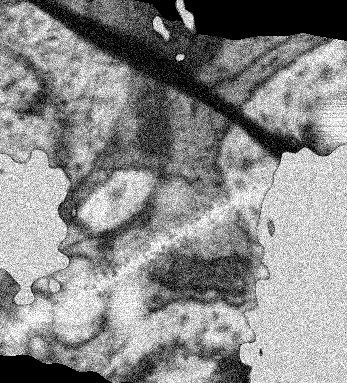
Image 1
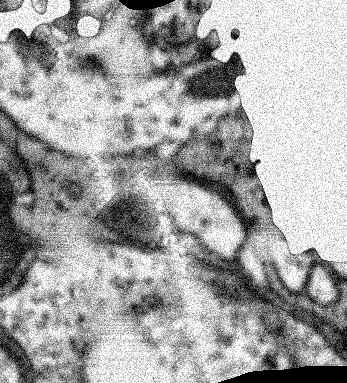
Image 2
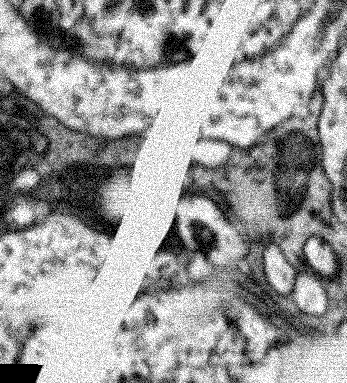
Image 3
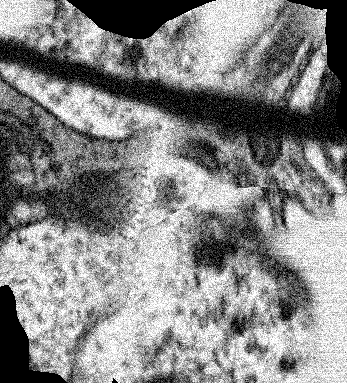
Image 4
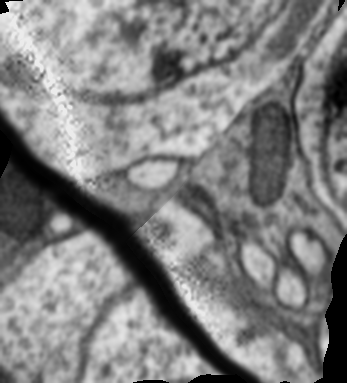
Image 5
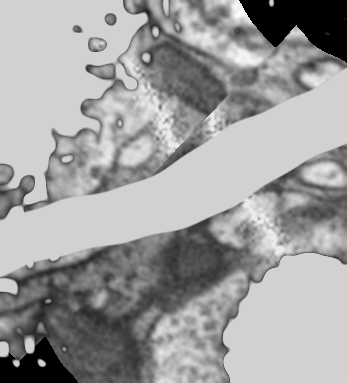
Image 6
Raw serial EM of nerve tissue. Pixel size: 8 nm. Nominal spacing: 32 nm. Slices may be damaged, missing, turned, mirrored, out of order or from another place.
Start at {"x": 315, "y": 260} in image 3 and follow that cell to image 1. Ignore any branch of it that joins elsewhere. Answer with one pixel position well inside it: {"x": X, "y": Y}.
{"x": 79, "y": 321}

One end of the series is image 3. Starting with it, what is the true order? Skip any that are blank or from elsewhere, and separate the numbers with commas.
3, 5, 4, 6, 2, 1

